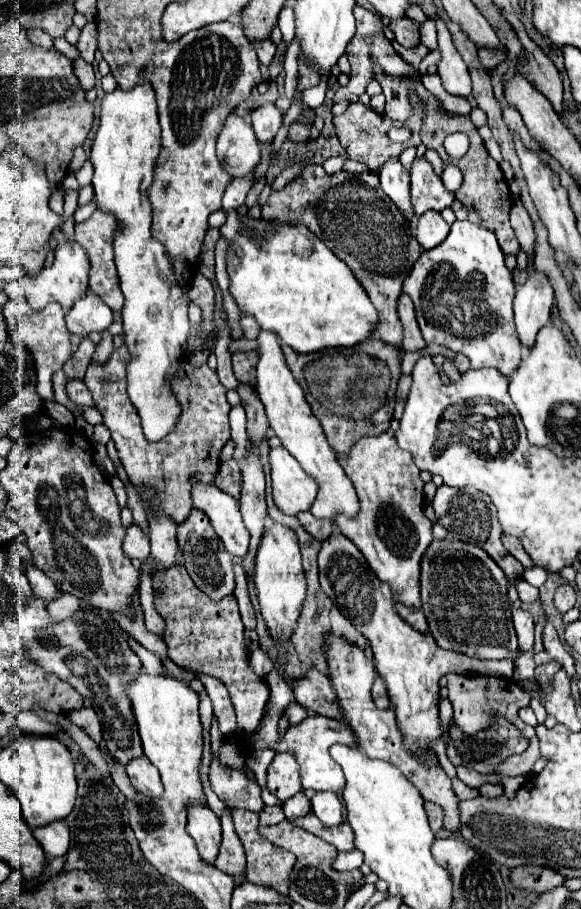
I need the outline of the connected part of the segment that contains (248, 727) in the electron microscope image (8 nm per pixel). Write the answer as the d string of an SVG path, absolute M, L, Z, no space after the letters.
M173 566L151 576L155 592L155 610L165 618L163 640L167 644L169 658L183 668L191 668L197 674L213 676L221 680L233 700L237 712L237 728L233 736L225 738L229 744L245 744L249 734L257 732L265 704L269 700L269 688L261 676L257 676L249 664L249 652L245 646L245 628L237 610L235 596L225 596L215 602L201 592L189 578L183 566Z

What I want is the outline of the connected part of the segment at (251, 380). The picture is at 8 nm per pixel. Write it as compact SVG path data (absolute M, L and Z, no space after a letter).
M235 352L233 356L233 372L239 382L255 386L255 364L259 354L257 352Z

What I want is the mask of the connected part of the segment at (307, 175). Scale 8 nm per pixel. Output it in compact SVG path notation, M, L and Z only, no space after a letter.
M315 164L305 166L301 176L289 182L281 192L273 192L263 206L261 214L267 222L277 224L301 224L309 228L325 246L339 256L357 276L373 306L379 312L377 336L393 346L401 346L403 328L397 316L397 300L405 276L409 276L413 264L421 256L419 242L411 236L409 220L403 212L385 196L379 186L377 174L351 174L339 172L331 178L321 178L319 192L315 194Z

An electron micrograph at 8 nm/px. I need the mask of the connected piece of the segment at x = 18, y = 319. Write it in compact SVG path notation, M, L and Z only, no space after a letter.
M17 298L11 300L5 306L5 320L9 326L9 334L11 340L15 344L23 344L25 348L31 350L33 358L35 358L35 370L37 370L37 394L45 400L45 402L55 402L55 394L53 394L53 382L51 376L63 368L63 364L69 360L69 334L65 330L65 312L63 308L53 302L47 304L41 312L33 312L33 308L29 308L29 302L25 298Z

